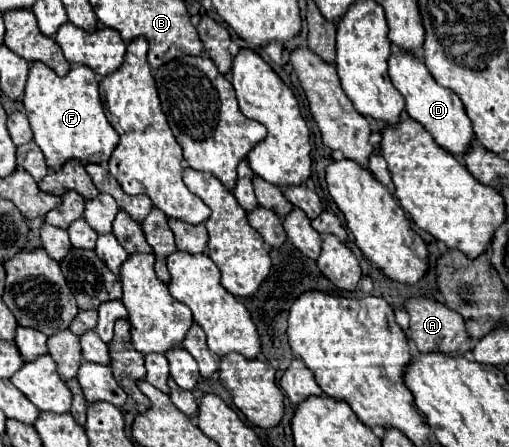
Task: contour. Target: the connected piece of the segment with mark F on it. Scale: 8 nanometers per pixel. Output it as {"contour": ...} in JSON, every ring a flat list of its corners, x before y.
{"contour":[[30,64,22,102,32,124,34,142,44,152,46,162,52,170,60,170,68,160,78,160,82,164,108,162,110,154,118,146,118,134,108,124,98,94,98,80,90,68,72,66,70,74,60,78,46,64]]}

